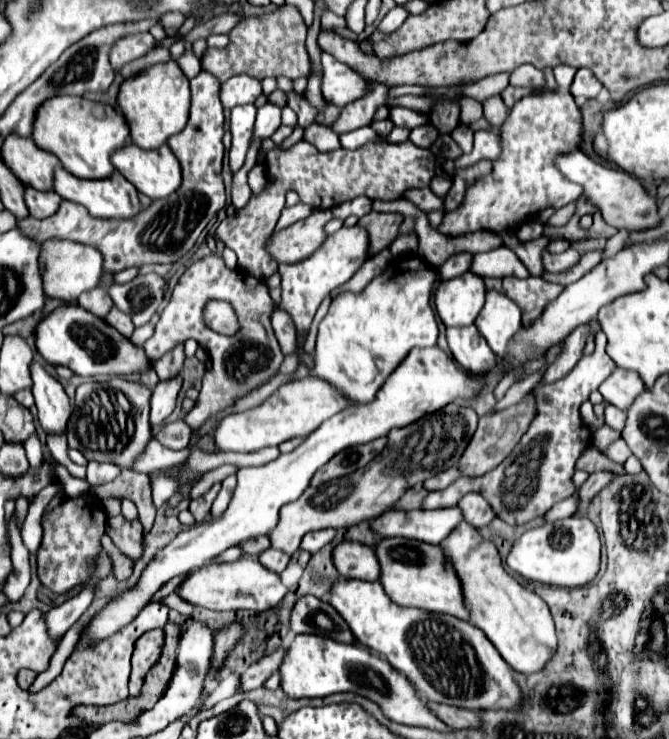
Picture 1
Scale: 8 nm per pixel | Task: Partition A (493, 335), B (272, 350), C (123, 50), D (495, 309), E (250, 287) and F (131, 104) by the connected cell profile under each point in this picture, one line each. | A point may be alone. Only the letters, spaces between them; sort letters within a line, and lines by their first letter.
A D
B E
C
F

